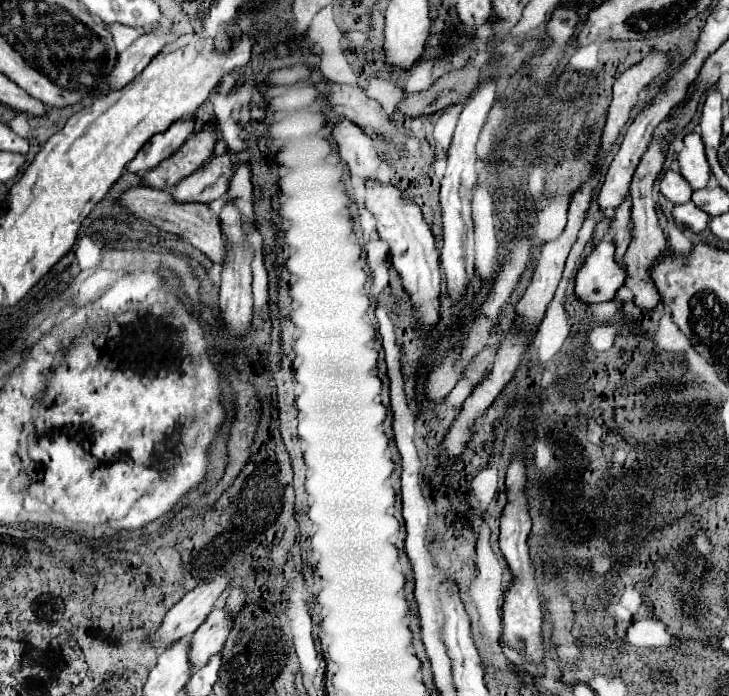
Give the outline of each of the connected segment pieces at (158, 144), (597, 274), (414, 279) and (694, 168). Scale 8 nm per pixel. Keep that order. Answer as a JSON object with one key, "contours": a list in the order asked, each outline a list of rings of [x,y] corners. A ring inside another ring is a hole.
{"contours":[[[[194,116],[174,122],[164,134],[156,134],[148,140],[148,146],[140,150],[140,154],[126,166],[126,172],[130,174],[146,174],[148,170],[156,168],[162,160],[170,158],[194,132]]],[[[602,240],[582,262],[574,280],[574,296],[584,304],[612,300],[616,290],[624,284],[624,278],[622,262],[616,264],[614,260],[612,242]]],[[[366,182],[366,206],[378,218],[378,234],[388,242],[392,252],[392,264],[402,276],[404,288],[412,298],[414,308],[420,314],[422,326],[432,326],[438,320],[438,294],[440,294],[440,254],[434,244],[430,226],[424,222],[416,204],[400,198],[400,190],[392,184]]],[[[690,132],[684,136],[684,148],[678,154],[678,164],[680,164],[680,174],[690,182],[690,186],[694,190],[700,190],[708,184],[710,164],[706,160],[706,152],[704,152],[700,134]]]]}

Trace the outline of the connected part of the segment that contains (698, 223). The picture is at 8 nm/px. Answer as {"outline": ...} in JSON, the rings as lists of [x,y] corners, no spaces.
{"outline":[[[686,202],[686,204],[674,206],[672,216],[674,216],[676,224],[682,224],[682,226],[690,228],[692,232],[702,232],[708,226],[708,222],[710,222],[710,214],[700,210],[694,202]]]}

